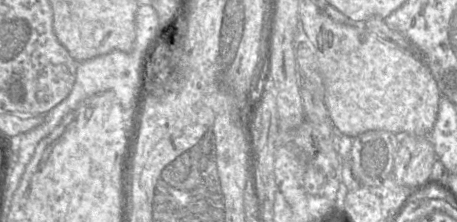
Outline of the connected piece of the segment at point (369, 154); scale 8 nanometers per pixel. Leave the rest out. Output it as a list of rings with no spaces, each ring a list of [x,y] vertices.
[[[370,130],[352,138],[351,163],[362,186],[379,186],[393,176],[398,135]]]

